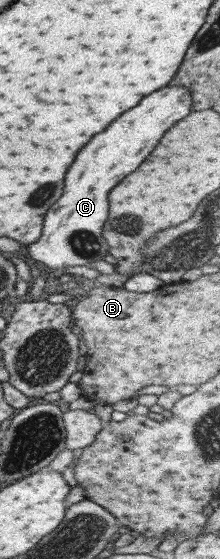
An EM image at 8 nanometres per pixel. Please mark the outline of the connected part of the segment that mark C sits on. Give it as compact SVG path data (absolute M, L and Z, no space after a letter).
M163 87L161 91L153 91L153 95L147 95L145 99L141 99L141 103L137 103L137 107L133 107L131 111L125 111L125 115L119 115L117 121L109 123L109 127L105 131L93 135L93 139L89 143L85 143L85 147L75 155L69 171L65 173L63 197L59 197L53 203L53 207L49 207L49 211L45 213L41 234L34 243L27 246L27 256L33 261L43 263L45 267L49 267L53 271L65 268L72 271L80 266L104 260L108 255L108 246L105 238L101 237L101 227L105 223L105 219L107 219L107 193L127 173L137 169L137 165L157 145L157 141L167 131L167 127L171 127L173 123L183 119L185 111L189 115L189 105L191 105L191 99L189 99L189 93L185 93L185 89L181 89L181 87Z

